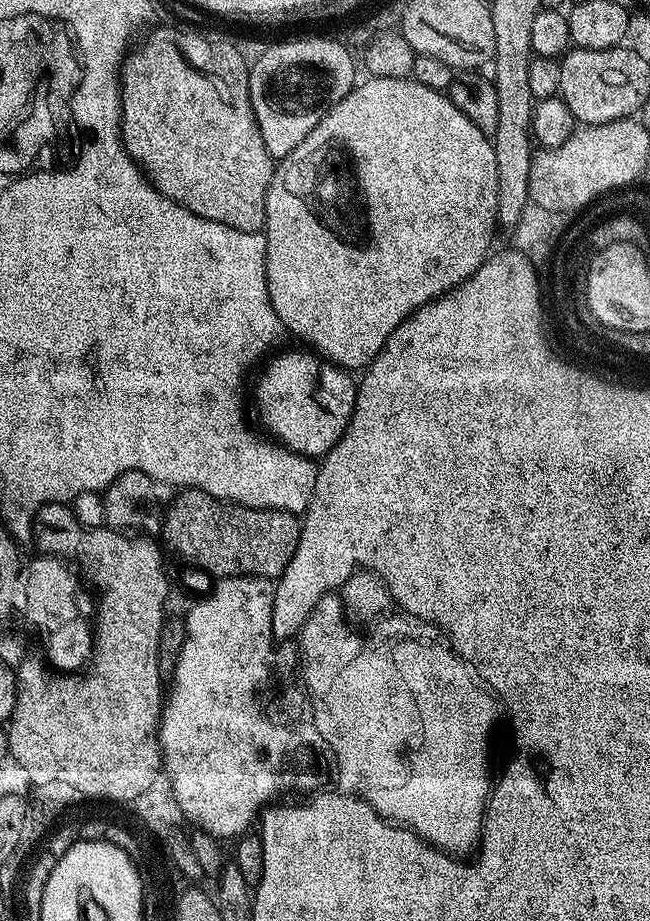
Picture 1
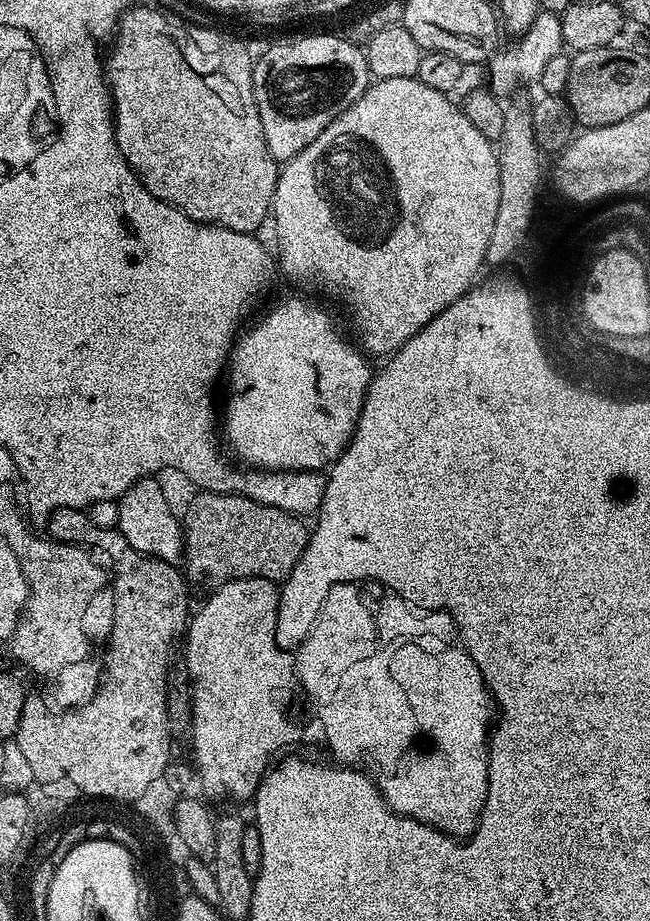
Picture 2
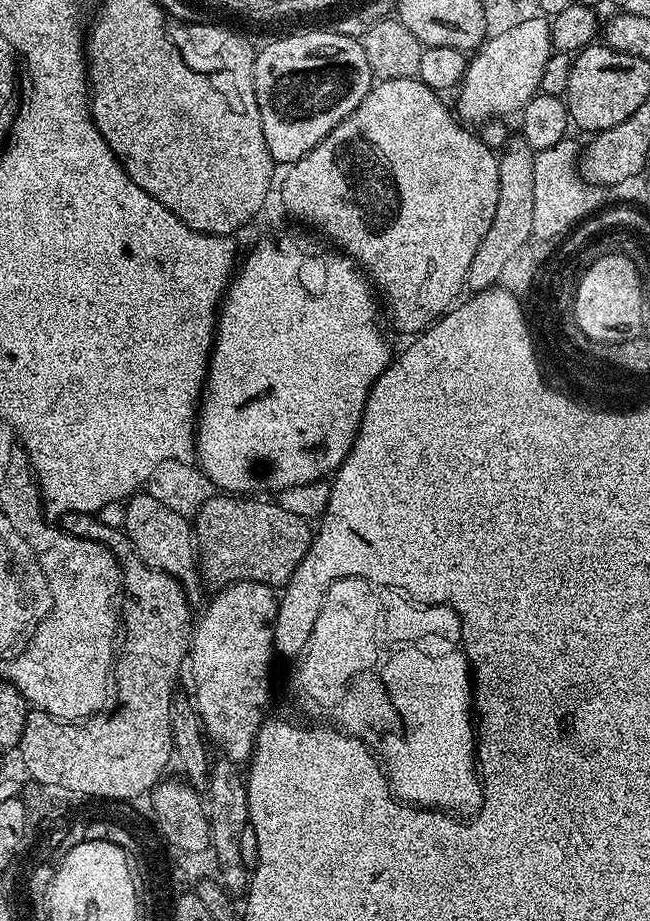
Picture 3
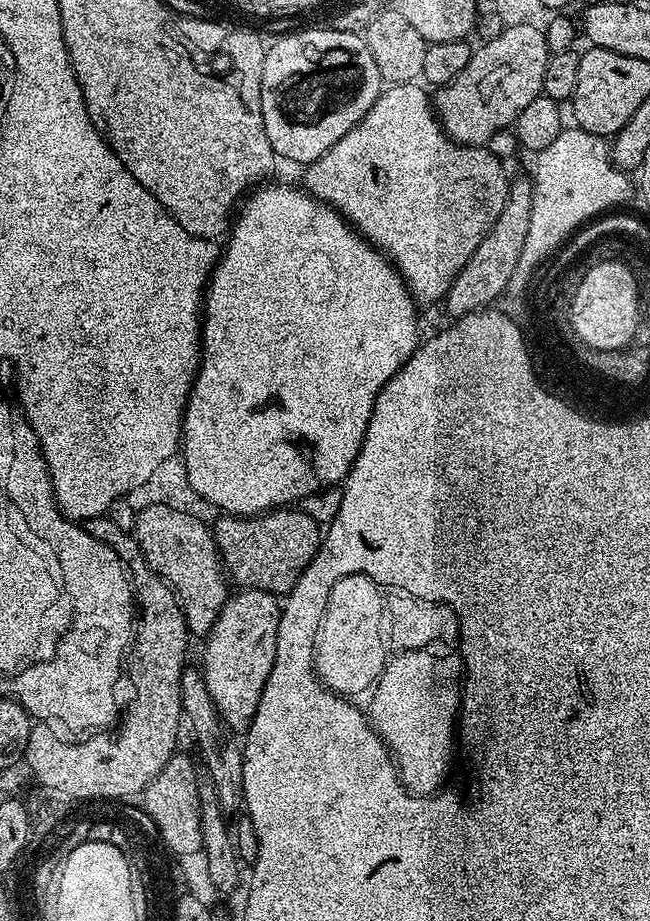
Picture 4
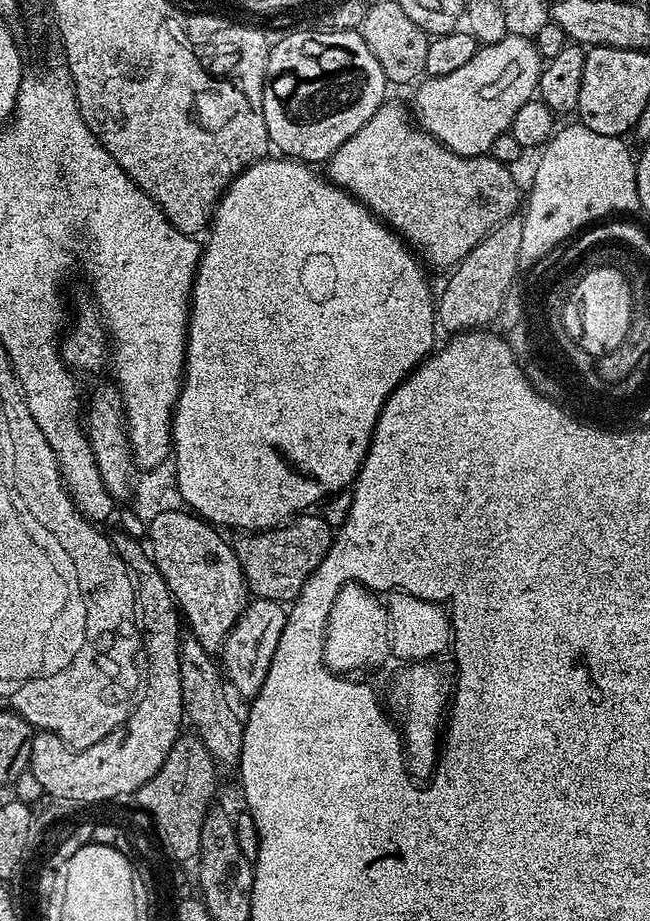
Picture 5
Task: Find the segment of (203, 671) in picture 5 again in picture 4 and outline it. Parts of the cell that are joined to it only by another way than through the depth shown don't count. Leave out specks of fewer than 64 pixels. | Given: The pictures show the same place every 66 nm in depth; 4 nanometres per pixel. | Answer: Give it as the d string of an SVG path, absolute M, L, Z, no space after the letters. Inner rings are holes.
M185 667L180 679L180 698L181 711L188 719L192 730L196 733L196 740L202 754L200 757L204 769L213 777L216 787L216 793L226 810L231 810L236 804L239 805L243 797L244 787L242 786L242 766L244 765L246 756L243 749L236 744L235 737L229 734L225 725L220 719L219 712L210 698L209 688L205 684L203 673L196 667Z

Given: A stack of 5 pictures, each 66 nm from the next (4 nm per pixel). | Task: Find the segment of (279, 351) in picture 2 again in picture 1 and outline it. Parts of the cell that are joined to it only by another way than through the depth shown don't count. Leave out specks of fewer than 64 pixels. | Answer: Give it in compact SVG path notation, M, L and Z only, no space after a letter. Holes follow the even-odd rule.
M306 351L284 352L265 366L256 384L256 408L265 430L276 439L273 441L300 456L322 458L340 441L352 420L358 384L339 364Z

